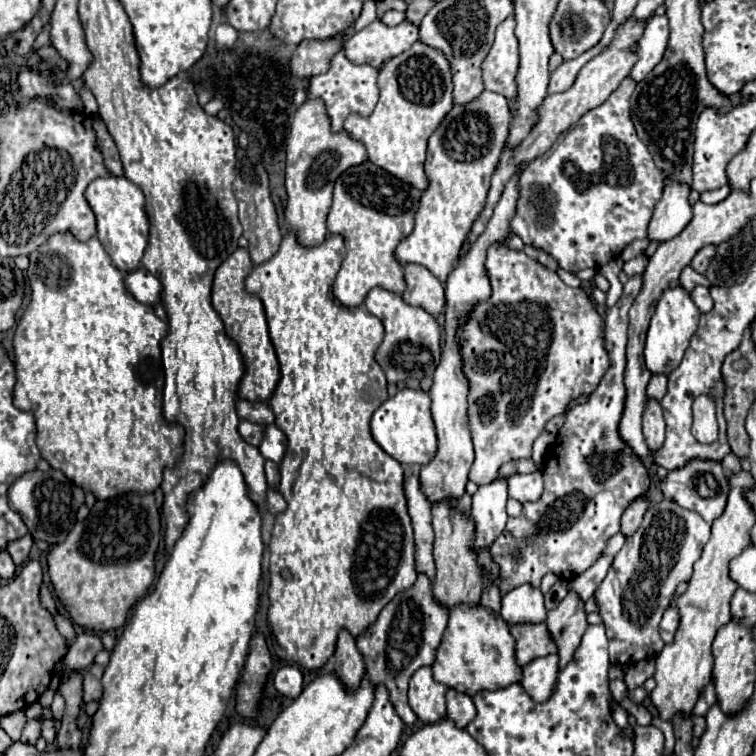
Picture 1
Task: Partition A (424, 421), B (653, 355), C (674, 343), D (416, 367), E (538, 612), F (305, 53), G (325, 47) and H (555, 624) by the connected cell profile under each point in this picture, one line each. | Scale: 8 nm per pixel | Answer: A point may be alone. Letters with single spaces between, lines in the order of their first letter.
A
B C
D
E
F G
H

